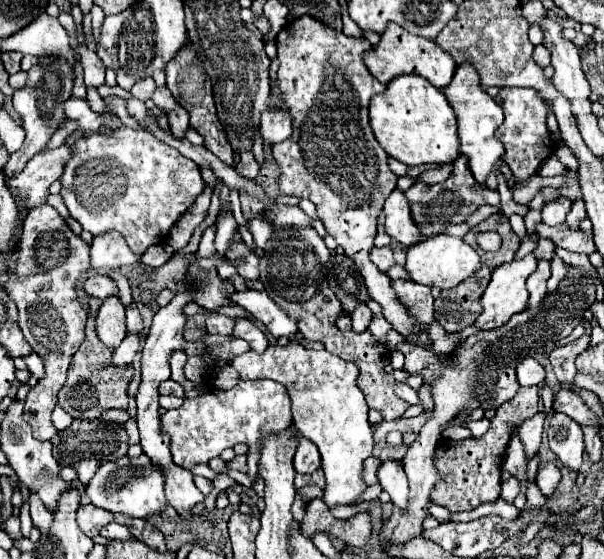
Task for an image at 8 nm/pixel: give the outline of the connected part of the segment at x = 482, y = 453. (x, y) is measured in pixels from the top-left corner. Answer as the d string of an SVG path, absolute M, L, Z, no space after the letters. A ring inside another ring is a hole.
M520 387L514 399L498 407L496 417L490 419L488 431L482 437L468 437L464 441L440 439L434 455L434 465L442 479L434 485L430 501L446 507L448 511L472 511L478 503L496 501L500 497L500 471L504 463L504 453L512 435L512 425L522 425L522 421L538 413L538 387Z

